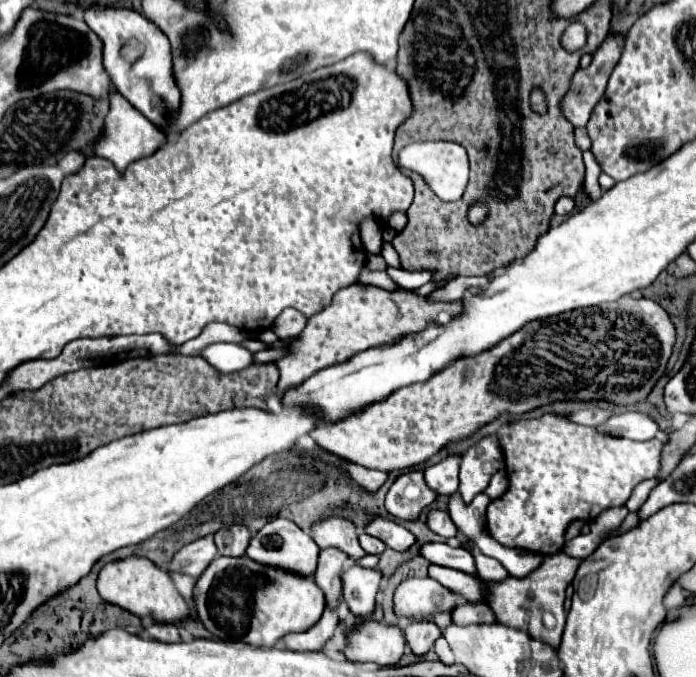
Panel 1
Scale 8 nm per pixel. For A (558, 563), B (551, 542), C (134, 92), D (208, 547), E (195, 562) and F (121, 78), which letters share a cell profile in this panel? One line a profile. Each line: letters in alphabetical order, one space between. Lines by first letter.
A
B
C F
D E

